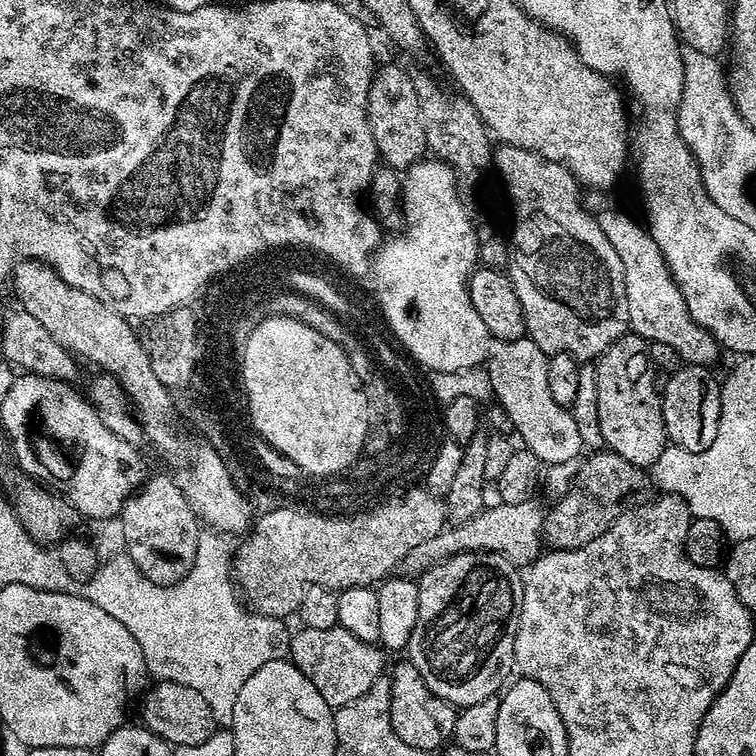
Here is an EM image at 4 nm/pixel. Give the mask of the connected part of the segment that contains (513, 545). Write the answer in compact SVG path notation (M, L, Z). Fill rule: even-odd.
M535 499L523 500L517 504L496 502L493 503L493 508L492 505L485 507L484 511L470 518L470 522L445 527L443 532L434 534L434 538L414 546L414 550L410 550L406 558L402 558L398 567L399 575L419 578L423 572L430 570L438 562L463 552L497 552L506 557L511 564L517 566L533 564L542 552L545 514L545 509L539 508L536 503Z

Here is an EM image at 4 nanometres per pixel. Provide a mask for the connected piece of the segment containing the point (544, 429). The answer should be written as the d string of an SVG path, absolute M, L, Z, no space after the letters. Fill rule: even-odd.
M527 336L514 340L493 340L487 348L484 369L493 399L509 414L513 431L522 438L521 443L541 463L549 466L575 461L584 447L571 411L551 397L550 382L547 381L548 357Z

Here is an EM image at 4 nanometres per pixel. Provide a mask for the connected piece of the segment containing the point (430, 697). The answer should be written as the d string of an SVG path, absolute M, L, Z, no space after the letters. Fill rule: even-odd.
M407 658L401 660L401 664L396 664L393 668L391 665L390 668L390 722L394 726L394 734L398 734L398 738L402 738L406 746L414 746L426 754L432 754L435 748L443 749L452 740L457 709L450 702L438 698L438 694L434 694L434 690L426 686L422 674L418 674L411 660Z

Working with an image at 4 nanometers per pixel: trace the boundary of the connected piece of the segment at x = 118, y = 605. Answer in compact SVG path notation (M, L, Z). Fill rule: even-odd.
M211 530L201 531L198 538L198 554L194 558L194 566L173 584L155 584L150 582L134 566L134 562L126 554L119 554L113 560L99 565L94 575L89 576L83 585L82 594L94 606L102 606L106 614L118 618L130 634L138 642L148 667L148 675L153 681L169 680L182 686L190 686L190 690L198 690L202 698L210 706L217 725L228 726L232 723L234 702L238 692L256 670L271 660L285 659L290 639L289 629L284 629L285 621L278 616L259 616L249 610L234 587L232 575L233 549L223 535Z

